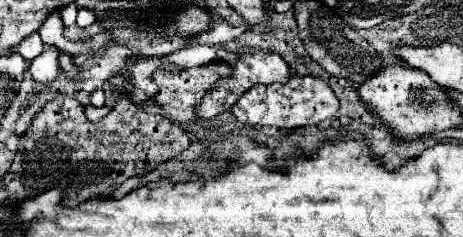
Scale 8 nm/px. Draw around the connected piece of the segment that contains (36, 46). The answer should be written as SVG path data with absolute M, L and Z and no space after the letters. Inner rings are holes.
M32 33L30 37L26 37L26 39L16 47L16 53L22 55L24 59L32 61L34 57L38 57L38 55L42 53L42 47L44 47L44 43L42 43L40 35L38 35L38 33Z

